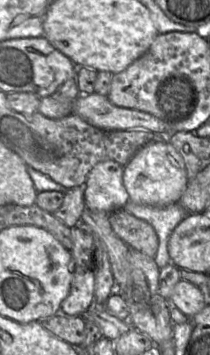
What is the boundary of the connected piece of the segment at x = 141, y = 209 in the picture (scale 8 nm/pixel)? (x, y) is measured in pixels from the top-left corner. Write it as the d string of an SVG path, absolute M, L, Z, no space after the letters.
M128 201L124 209L153 226L158 237L158 249L154 260L160 269L170 264L169 238L176 226L186 218L188 212L178 203L160 207Z

